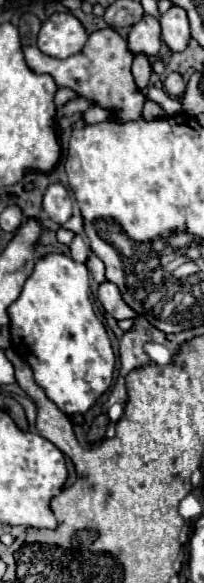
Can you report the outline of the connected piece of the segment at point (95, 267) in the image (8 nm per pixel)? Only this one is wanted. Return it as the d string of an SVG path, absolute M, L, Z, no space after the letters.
M89 253L87 267L89 267L89 271L91 271L91 275L93 275L93 279L97 283L103 283L105 281L105 265L103 265L103 261L95 253Z

